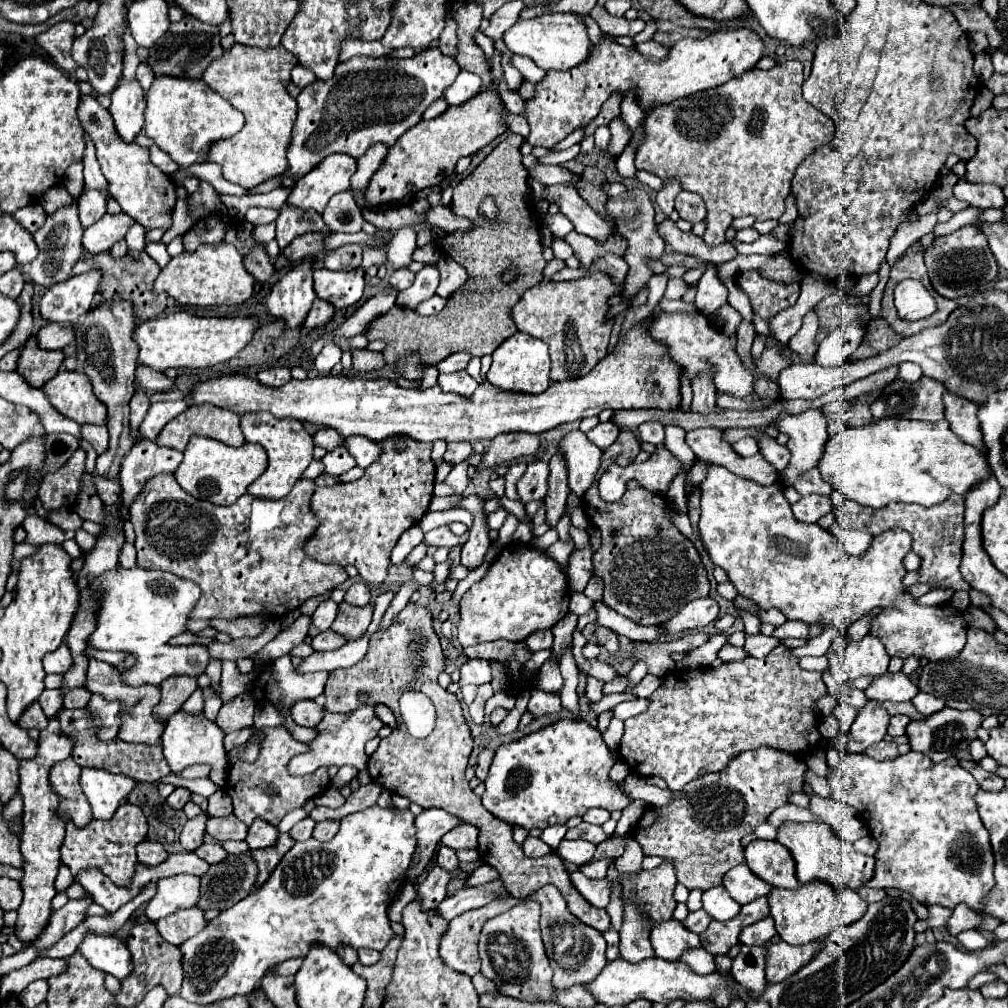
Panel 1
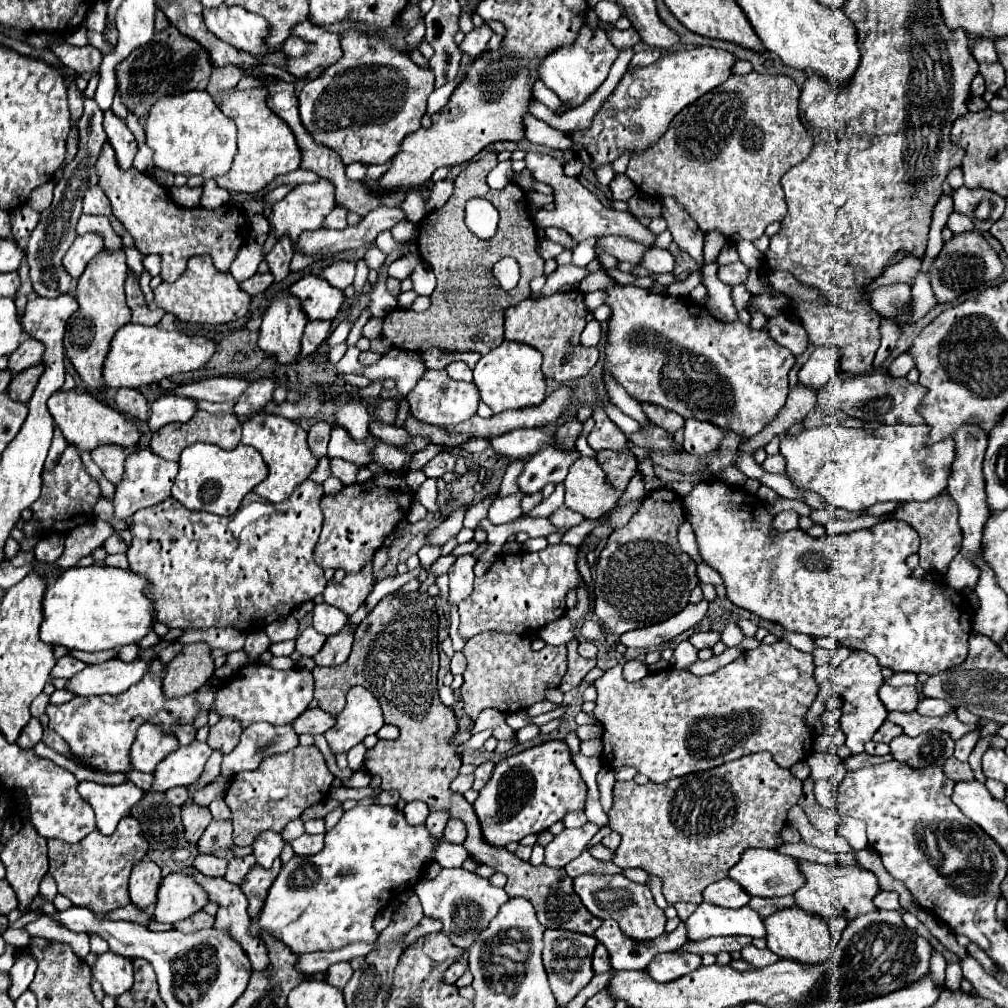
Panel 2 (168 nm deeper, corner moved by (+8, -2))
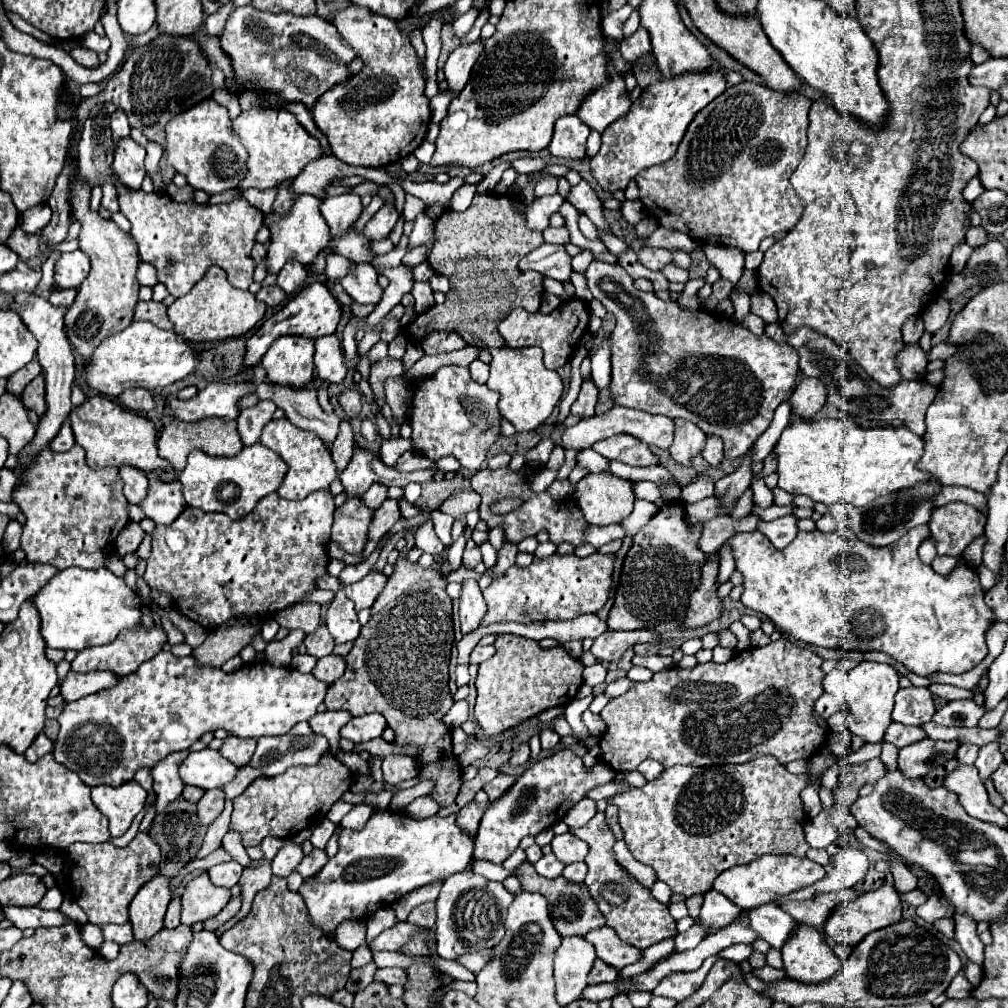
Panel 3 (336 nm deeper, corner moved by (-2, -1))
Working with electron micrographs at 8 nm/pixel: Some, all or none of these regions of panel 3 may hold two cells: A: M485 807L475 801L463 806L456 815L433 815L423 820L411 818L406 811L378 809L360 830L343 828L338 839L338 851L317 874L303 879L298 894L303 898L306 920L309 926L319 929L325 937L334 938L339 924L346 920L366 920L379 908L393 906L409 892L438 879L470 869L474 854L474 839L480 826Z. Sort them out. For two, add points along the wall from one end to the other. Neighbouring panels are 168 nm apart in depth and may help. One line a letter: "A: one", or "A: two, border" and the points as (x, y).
A: two, border (456, 815), (456, 825), (473, 839)

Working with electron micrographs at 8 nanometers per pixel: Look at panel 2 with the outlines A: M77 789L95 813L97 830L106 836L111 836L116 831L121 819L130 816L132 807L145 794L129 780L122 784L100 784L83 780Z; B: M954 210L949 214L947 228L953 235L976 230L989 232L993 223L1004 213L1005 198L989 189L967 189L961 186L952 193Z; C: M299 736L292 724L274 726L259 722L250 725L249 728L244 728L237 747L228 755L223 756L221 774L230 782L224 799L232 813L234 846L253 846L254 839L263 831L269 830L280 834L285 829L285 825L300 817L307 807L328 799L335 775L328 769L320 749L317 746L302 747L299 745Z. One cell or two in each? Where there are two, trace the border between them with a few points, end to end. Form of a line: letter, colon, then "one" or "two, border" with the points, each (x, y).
A: one
B: two, border (953, 210), (964, 215), (973, 224), (974, 229)
C: two, border (299, 745), (269, 755), (257, 768), (237, 772), (230, 779)

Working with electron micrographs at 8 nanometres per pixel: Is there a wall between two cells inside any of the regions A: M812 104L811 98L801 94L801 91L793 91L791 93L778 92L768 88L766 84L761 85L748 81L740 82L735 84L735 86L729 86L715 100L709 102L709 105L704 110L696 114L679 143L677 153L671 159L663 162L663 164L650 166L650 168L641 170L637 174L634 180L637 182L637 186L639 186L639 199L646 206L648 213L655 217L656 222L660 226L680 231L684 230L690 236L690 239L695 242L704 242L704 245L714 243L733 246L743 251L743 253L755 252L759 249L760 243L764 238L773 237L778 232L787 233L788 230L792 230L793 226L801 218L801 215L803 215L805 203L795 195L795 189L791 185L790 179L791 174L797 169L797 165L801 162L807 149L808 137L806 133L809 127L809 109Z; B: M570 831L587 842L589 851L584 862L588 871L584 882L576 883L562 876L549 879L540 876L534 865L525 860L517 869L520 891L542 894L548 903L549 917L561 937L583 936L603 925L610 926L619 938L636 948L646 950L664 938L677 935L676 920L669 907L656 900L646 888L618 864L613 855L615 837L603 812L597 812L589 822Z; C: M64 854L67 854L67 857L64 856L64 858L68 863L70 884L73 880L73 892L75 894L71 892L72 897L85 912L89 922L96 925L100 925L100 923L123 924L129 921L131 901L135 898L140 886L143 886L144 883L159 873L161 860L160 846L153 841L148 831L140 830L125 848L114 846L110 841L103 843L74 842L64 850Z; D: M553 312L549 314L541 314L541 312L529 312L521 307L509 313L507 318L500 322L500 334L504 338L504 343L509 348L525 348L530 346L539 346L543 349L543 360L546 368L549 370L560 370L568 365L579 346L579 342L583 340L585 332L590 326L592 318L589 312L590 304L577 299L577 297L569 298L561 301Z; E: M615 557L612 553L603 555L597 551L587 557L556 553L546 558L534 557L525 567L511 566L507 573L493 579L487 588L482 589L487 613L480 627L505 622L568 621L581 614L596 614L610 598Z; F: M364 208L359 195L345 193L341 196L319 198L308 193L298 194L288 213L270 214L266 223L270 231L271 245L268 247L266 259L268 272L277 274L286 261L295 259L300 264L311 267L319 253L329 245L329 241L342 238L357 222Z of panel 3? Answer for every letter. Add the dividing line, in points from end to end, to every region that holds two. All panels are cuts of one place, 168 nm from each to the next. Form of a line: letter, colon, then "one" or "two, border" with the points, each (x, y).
A: one
B: two, border (584, 881), (595, 903), (606, 924)
C: one
D: one
E: one
F: two, border (323, 199), (320, 203), (319, 211), (326, 221), (332, 239)

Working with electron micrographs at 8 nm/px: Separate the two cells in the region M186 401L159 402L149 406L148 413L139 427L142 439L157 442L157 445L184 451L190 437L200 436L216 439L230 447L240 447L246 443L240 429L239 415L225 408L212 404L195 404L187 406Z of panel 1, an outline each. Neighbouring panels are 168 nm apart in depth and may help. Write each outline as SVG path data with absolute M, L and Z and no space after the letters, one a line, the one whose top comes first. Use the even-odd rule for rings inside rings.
M186 401L159 402L149 406L148 413L139 427L142 439L156 442L157 436L163 427L172 421L173 418L184 413L188 408Z
M195 404L188 407L184 413L180 413L163 427L163 430L157 436L156 442L157 445L182 452L186 449L190 437L193 436L216 439L216 441L221 441L221 443L225 443L225 445L230 447L240 447L246 443L243 432L240 429L239 415L229 411L229 409L217 408L217 406L212 404Z

